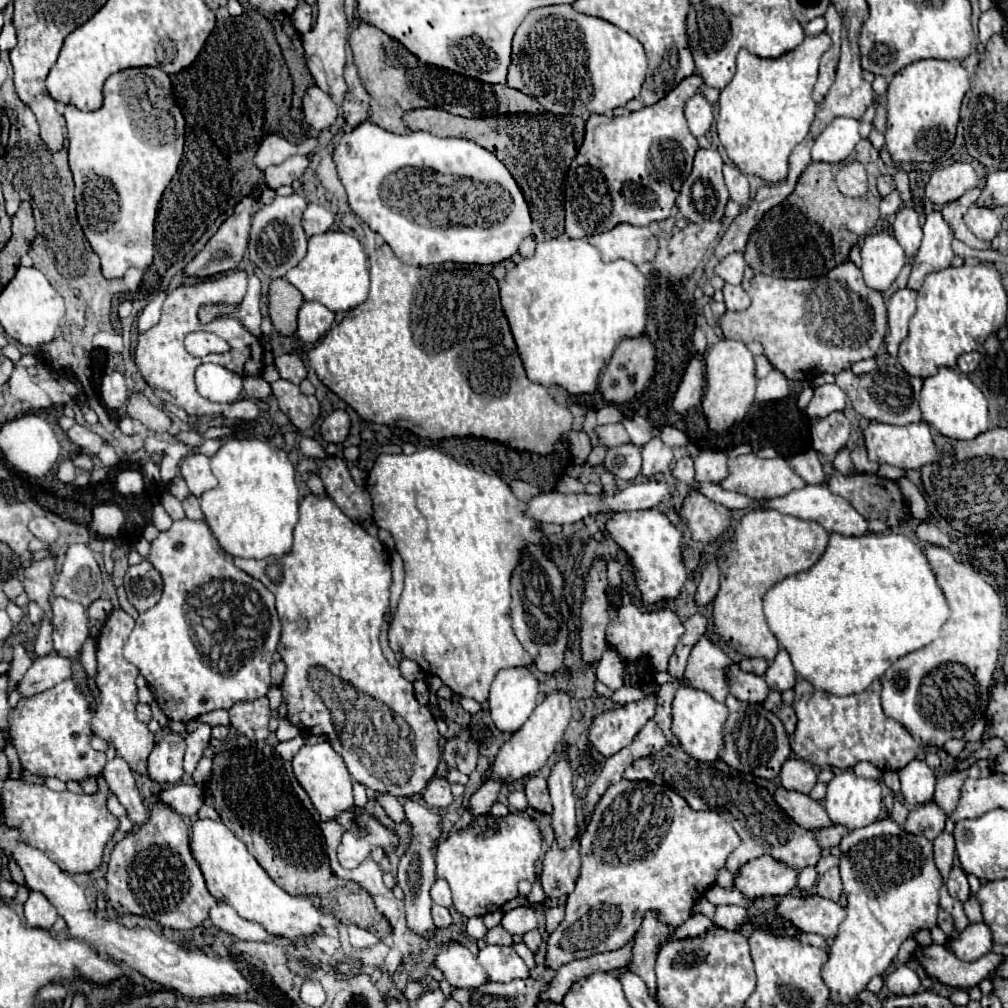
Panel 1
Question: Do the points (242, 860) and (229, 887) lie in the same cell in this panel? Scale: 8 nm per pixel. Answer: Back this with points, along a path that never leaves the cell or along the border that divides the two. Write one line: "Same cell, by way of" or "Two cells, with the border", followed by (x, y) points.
Same cell, by way of (231, 873)

